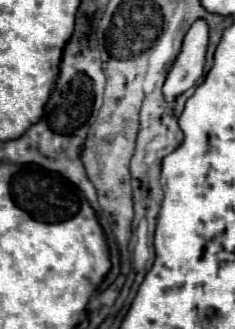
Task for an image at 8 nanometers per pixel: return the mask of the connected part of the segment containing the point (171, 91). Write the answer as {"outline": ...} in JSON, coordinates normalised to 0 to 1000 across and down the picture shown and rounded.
{"outline":[[[834,64],[809,94],[783,112],[774,155],[757,161],[740,198],[723,204],[698,258],[689,289],[706,307],[740,307],[766,283],[800,277],[834,258],[868,216],[868,167],[885,143],[885,76],[877,64]]]}

